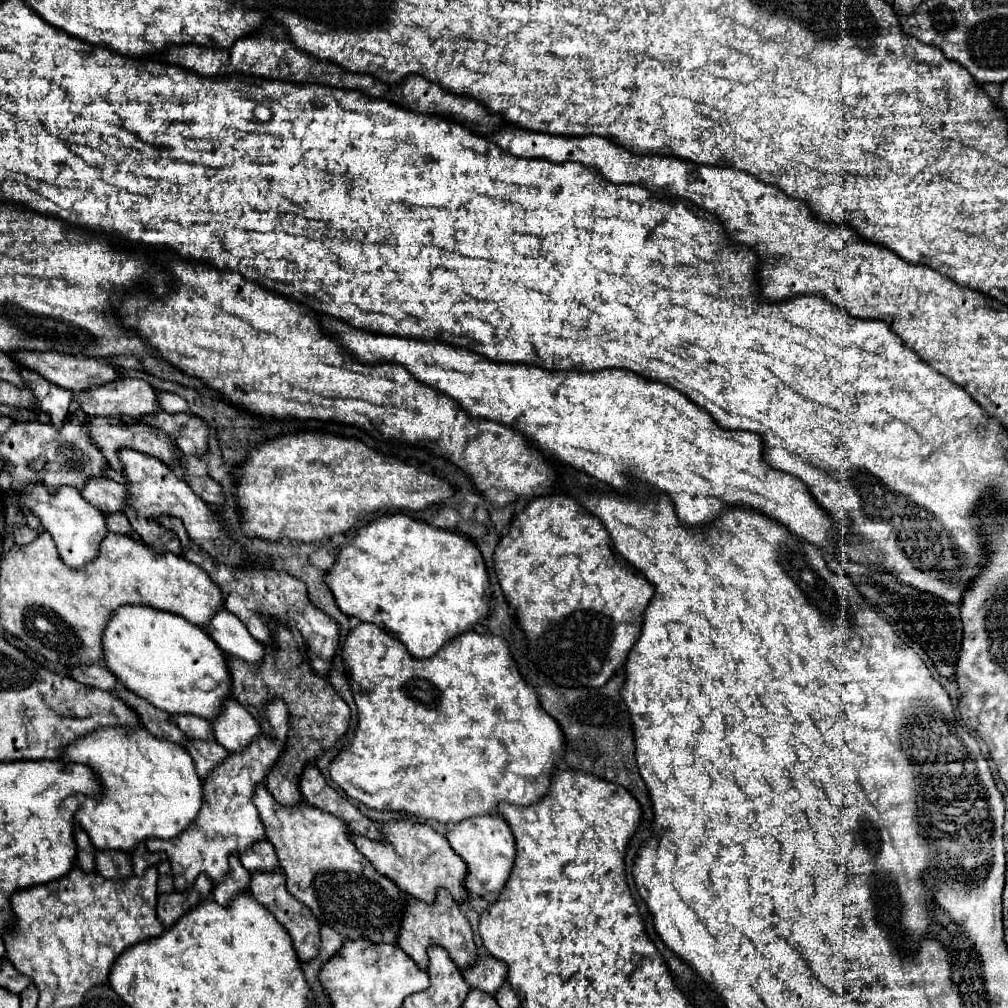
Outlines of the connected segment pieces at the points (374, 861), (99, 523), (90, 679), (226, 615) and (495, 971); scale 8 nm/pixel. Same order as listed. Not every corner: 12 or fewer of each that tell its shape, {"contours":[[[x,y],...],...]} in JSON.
{"contours":[[[425,823],[349,839],[379,875],[431,903],[467,897],[465,861]],[[25,485],[17,499],[51,533],[61,559],[97,557],[105,515],[79,489]],[[103,663],[69,667],[83,685],[113,691],[117,679]],[[227,609],[205,633],[229,655],[263,661],[265,647]],[[491,955],[477,957],[461,973],[471,987],[495,995],[507,965]]]}

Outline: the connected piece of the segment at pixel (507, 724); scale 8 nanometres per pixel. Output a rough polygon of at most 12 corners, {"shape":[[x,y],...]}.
{"shape":[[501,637],[341,657],[329,775],[455,825],[547,793],[565,747]]}

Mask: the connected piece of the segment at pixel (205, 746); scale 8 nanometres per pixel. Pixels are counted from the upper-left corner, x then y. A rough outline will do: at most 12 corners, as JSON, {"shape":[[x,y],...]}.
{"shape":[[189,739],[199,777],[207,777],[229,753],[217,741]]}

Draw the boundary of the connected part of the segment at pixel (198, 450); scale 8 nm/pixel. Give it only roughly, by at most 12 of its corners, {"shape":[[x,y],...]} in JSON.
{"shape":[[149,413],[139,421],[171,435],[185,455],[205,455],[207,425],[193,413]]}

